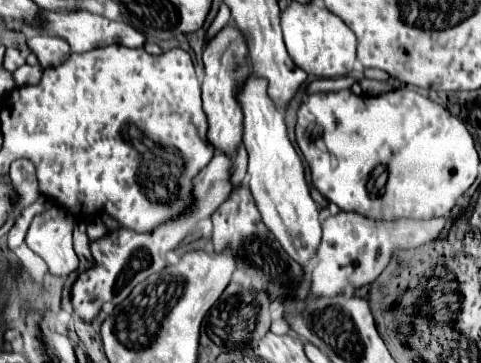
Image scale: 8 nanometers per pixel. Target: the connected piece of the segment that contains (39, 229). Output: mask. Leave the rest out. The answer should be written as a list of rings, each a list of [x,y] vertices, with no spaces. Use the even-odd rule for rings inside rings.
[[[58,205],[32,219],[26,243],[46,261],[52,275],[68,277],[78,269],[78,257],[72,249],[72,227],[72,213]]]

